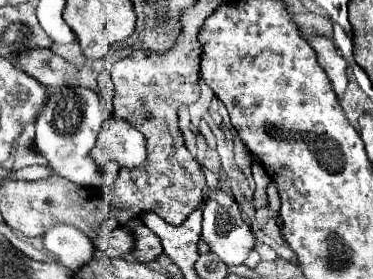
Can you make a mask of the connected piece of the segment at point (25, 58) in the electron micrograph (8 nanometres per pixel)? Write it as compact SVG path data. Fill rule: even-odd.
M24 49L16 53L18 67L42 85L62 87L76 75L76 69L66 59L54 55L50 49Z

